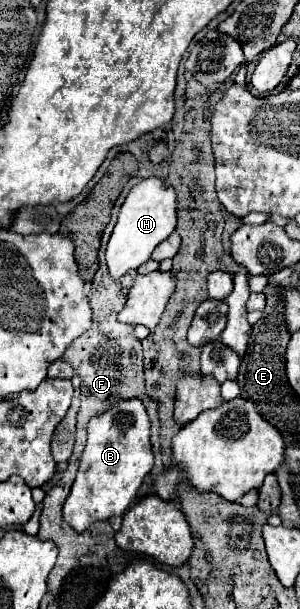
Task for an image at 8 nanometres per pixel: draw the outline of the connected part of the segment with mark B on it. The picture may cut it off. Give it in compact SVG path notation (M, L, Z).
M139 398L123 400L87 424L87 446L83 450L77 478L63 506L65 520L77 532L83 532L97 520L125 514L125 510L137 500L143 478L153 468L149 426L149 416Z

